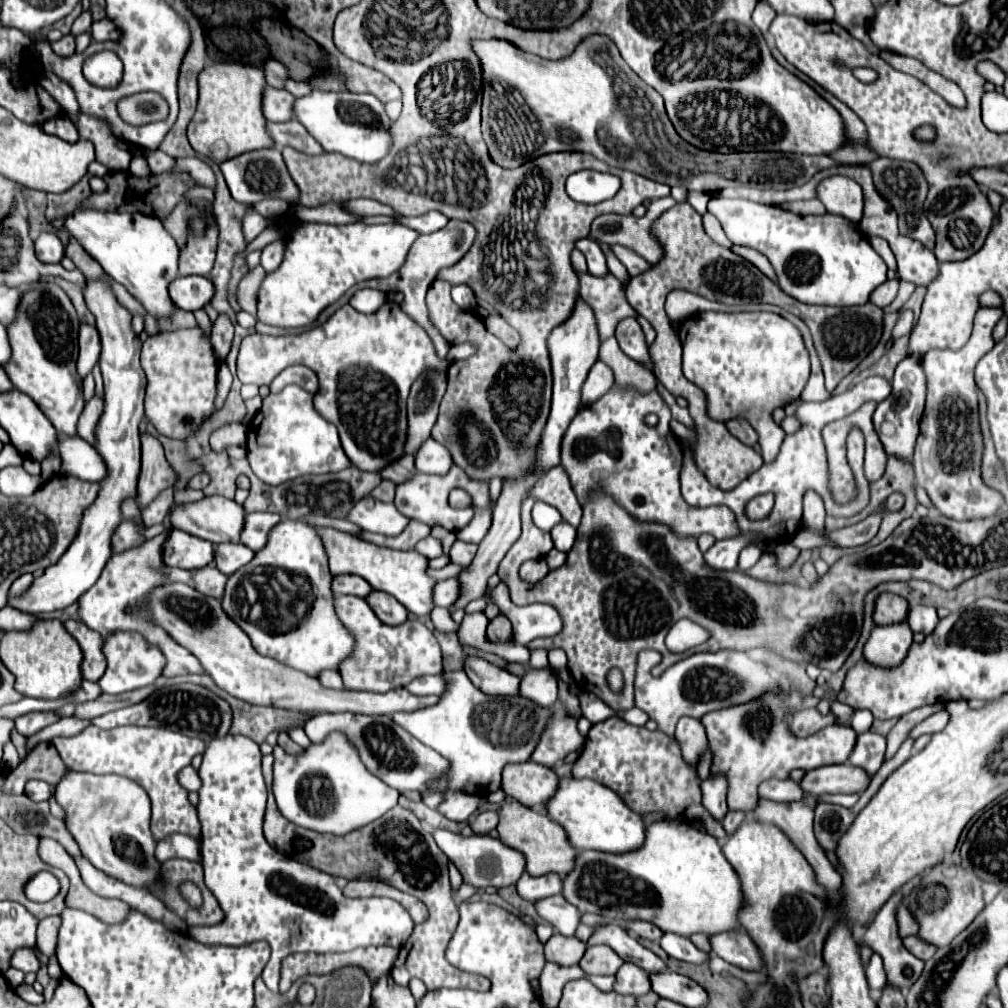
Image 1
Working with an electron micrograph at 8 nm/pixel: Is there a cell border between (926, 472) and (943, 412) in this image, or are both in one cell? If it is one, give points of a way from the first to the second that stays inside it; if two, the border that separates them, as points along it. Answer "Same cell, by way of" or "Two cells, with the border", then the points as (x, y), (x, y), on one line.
Same cell, by way of (933, 442)

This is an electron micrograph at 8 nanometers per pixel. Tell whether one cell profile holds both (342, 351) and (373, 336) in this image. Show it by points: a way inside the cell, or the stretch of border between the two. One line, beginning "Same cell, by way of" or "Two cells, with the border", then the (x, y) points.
Same cell, by way of (358, 340)

